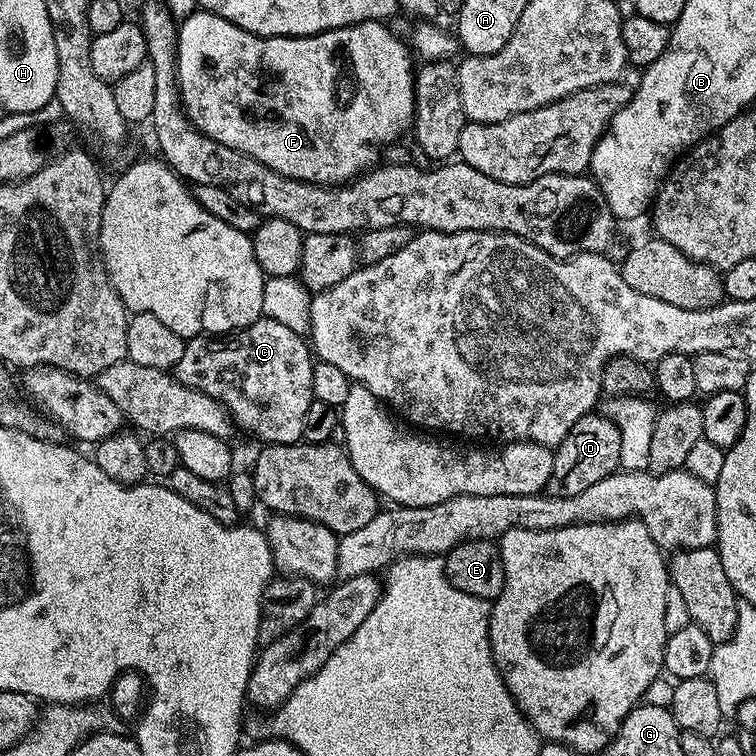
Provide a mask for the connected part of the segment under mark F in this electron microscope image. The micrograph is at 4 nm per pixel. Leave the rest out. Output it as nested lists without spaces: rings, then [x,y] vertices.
[[[197,10],[179,21],[178,50],[176,51],[176,73],[180,87],[180,100],[184,111],[188,113],[190,122],[203,136],[214,138],[214,142],[222,142],[222,146],[230,146],[247,156],[253,156],[258,162],[270,166],[278,174],[286,178],[298,178],[311,184],[347,184],[356,179],[361,172],[377,167],[380,156],[380,144],[392,144],[414,119],[416,107],[416,86],[414,83],[413,53],[407,43],[403,44],[388,29],[387,23],[371,20],[358,22],[345,28],[335,28],[319,32],[313,36],[256,36],[252,32],[242,30],[226,18],[216,16],[213,12]]]

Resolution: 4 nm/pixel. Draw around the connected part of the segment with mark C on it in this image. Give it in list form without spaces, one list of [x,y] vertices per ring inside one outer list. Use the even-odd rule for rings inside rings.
[[[261,318],[231,334],[201,334],[191,337],[184,345],[182,358],[178,358],[174,375],[186,387],[217,400],[227,409],[237,429],[245,428],[250,435],[257,436],[260,442],[299,444],[302,440],[302,417],[314,399],[313,363],[314,353],[309,341],[301,333],[290,330],[290,326],[282,326],[282,322]]]

